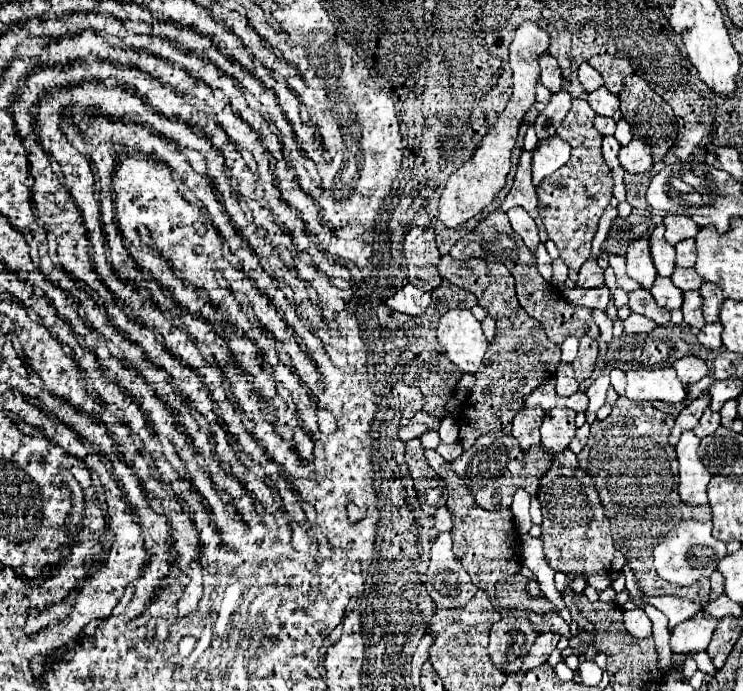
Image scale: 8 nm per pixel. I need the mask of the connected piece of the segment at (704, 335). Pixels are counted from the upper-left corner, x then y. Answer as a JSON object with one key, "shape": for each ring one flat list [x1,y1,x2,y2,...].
{"shape":[[715,322,715,324,707,324,699,334,697,334,697,338,699,338,699,342,705,346,705,348,709,348,709,350,721,350,721,332,723,332,723,328,721,328,721,322]]}

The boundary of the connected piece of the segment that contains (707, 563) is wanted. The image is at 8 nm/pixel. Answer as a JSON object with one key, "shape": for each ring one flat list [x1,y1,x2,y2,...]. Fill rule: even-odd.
{"shape":[[687,520,679,522,665,536,665,540,659,546,655,546,653,552,655,552,655,570,663,580,675,582,679,586,693,586,697,580,711,576,711,572,717,568,719,560,725,556,725,542,719,542,711,536,711,522]]}

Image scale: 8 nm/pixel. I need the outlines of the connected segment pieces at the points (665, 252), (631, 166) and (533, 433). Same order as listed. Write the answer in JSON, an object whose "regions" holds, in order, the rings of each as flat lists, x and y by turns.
{"regions":[[[657,224,651,234,651,258,655,262,655,268,659,276,671,276,675,268,675,248,665,240,665,226]],[[631,140,627,146,621,148,619,164,631,174,645,172,653,164,649,146,645,142,641,142,641,140]],[[531,408,531,410,517,412,517,416,513,418,511,436,519,442,521,450,527,450,539,442,539,428,541,428,543,416,545,412,541,412,541,408]]]}

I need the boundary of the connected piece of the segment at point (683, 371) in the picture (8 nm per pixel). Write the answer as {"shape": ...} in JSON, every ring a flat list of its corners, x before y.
{"shape":[[683,356,683,358,679,358,679,360,673,362,673,368,677,370,677,376,679,376,679,380,685,386,701,380,709,372,707,364,701,358,697,358,697,356]]}

